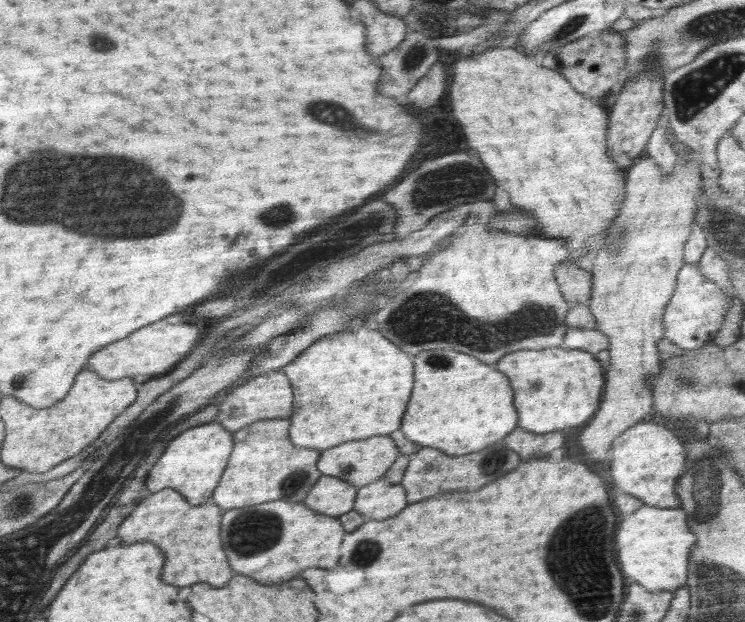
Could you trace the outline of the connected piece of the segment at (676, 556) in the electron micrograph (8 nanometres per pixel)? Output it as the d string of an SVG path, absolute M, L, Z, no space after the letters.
M642 506L626 516L616 532L618 562L624 576L636 580L650 592L675 591L684 587L688 576L690 548L696 536L686 526L687 512L680 507L664 508Z

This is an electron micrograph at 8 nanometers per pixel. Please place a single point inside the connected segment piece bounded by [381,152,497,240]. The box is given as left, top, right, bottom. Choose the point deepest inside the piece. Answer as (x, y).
(440, 183)

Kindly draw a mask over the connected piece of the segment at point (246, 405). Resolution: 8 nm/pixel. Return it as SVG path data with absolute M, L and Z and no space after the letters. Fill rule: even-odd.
M281 371L254 376L243 386L234 387L217 409L216 421L222 423L224 429L234 434L237 430L254 424L254 422L289 418L294 412L293 389L290 380Z

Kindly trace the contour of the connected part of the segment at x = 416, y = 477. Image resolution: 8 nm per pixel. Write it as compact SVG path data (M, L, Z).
M496 442L492 446L486 446L484 450L476 454L465 454L451 457L434 447L422 447L416 454L411 455L410 462L403 474L401 485L406 491L408 505L420 500L426 500L434 494L448 492L450 490L478 490L498 478L502 478L510 468L514 470L518 464L517 452L508 452L504 448L504 442Z

